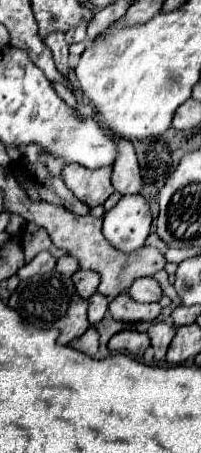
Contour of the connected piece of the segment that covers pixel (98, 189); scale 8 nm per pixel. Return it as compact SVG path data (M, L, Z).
M68 163L62 169L62 179L64 185L88 207L102 205L112 193L114 187L110 183L110 167L100 167L100 169L88 169L82 165Z

